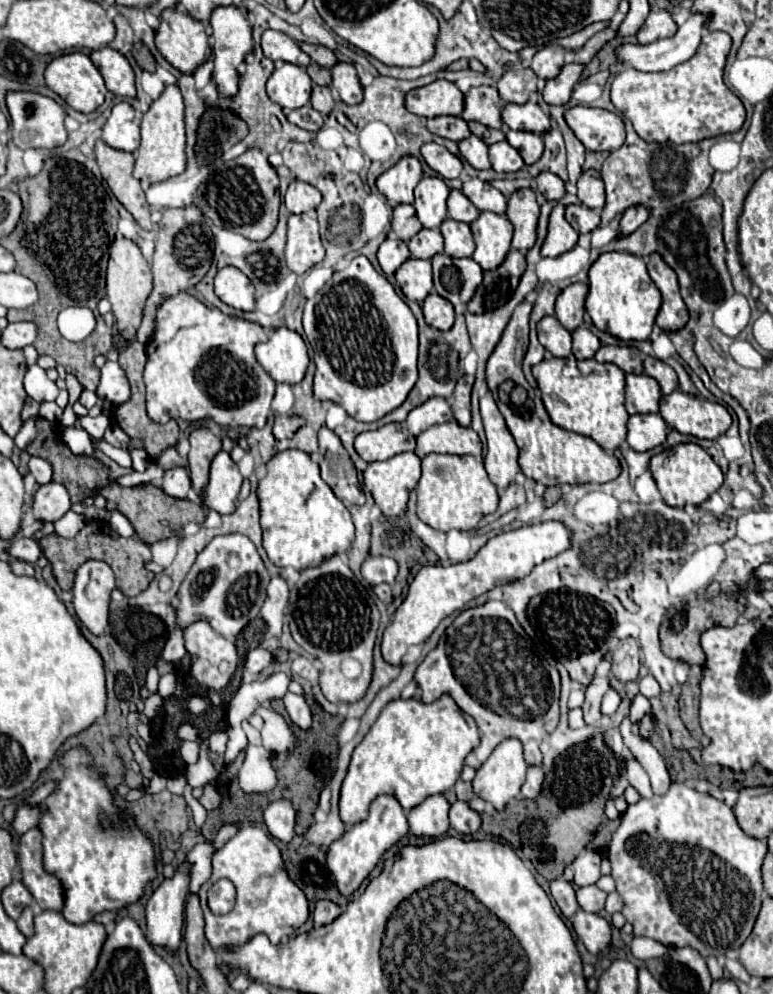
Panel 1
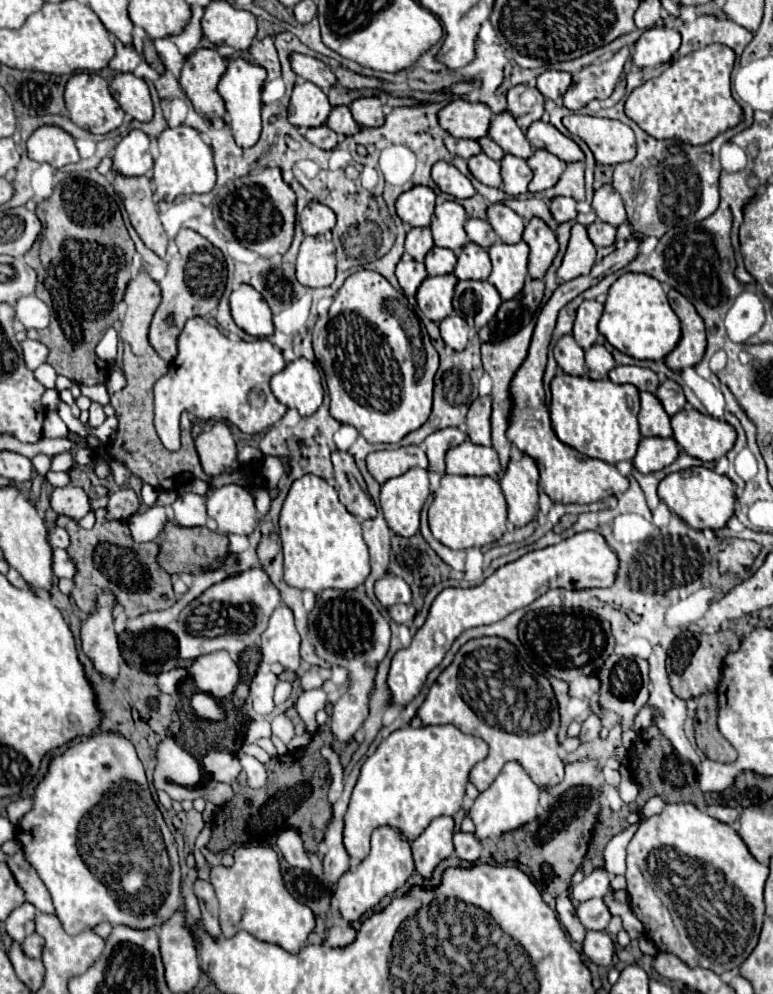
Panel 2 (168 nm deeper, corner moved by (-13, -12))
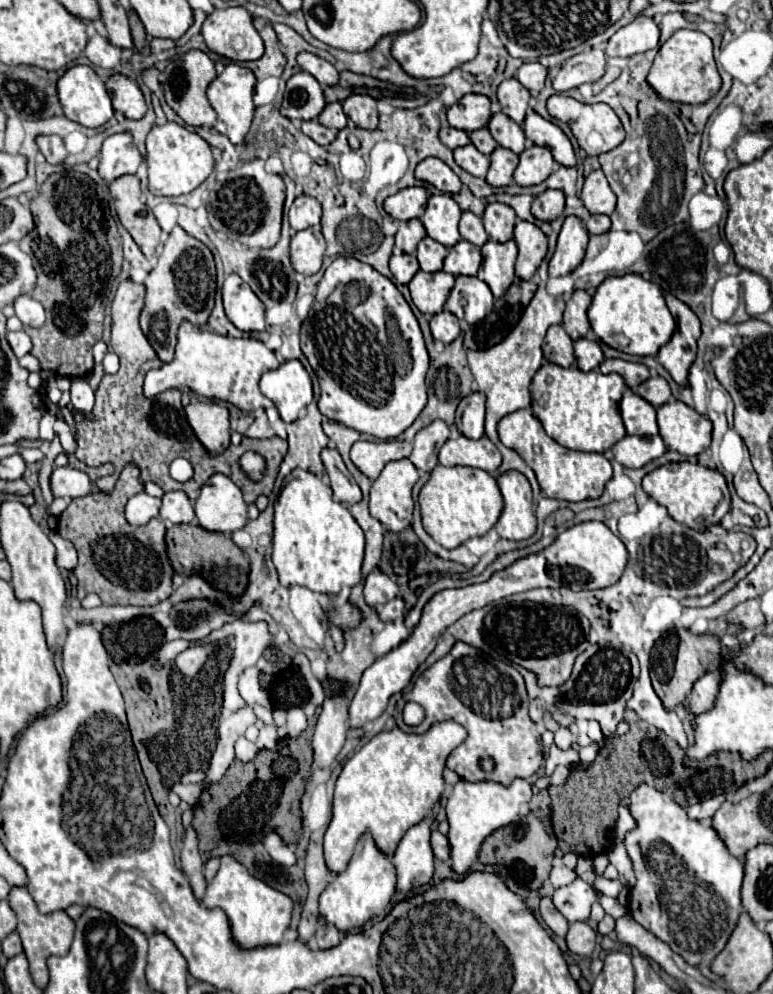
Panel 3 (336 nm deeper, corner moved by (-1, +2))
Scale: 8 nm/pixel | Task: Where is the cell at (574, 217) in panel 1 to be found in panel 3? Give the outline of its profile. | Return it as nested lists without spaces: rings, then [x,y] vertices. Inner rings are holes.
[[[590,216],[590,220],[586,220],[586,228],[590,234],[604,234],[610,230],[610,218],[608,216]]]

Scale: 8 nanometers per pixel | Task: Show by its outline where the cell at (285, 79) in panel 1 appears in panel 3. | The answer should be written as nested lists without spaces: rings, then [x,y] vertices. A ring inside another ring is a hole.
[[[308,72],[294,74],[286,84],[286,94],[282,102],[282,116],[294,120],[312,120],[326,106],[322,88],[318,80]]]

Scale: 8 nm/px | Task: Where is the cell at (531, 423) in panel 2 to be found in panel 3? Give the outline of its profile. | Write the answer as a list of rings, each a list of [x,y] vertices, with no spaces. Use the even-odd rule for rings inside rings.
[[[520,410],[504,416],[498,422],[498,436],[506,448],[516,450],[524,458],[524,462],[534,470],[538,484],[548,498],[558,498],[568,502],[600,498],[606,482],[612,478],[612,466],[604,458],[604,454],[568,450],[560,446],[544,432],[540,420],[530,410]]]

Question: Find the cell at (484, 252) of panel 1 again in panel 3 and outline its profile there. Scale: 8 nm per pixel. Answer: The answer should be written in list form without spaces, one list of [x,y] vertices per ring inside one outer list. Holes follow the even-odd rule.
[[[488,240],[482,246],[482,266],[478,278],[490,286],[494,298],[500,298],[516,280],[516,254],[518,250],[514,240],[510,240],[508,244],[496,244],[494,240]]]

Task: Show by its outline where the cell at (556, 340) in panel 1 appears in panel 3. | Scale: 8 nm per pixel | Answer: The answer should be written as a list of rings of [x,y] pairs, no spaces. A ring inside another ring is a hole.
[[[550,326],[546,332],[546,338],[542,342],[544,358],[552,364],[558,364],[562,368],[574,366],[574,350],[572,350],[572,338],[564,332],[562,326]]]

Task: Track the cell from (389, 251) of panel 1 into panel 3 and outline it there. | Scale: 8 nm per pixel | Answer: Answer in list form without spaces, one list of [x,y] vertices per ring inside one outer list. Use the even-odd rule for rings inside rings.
[[[394,248],[392,260],[390,260],[390,270],[400,284],[408,284],[414,278],[414,274],[420,270],[420,266],[418,266],[418,260],[414,254],[404,254],[398,248]]]

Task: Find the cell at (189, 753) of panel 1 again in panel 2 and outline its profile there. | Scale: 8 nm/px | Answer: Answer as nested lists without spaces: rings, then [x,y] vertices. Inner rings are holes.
[[[208,754],[208,756],[202,758],[204,770],[206,770],[214,780],[224,782],[224,784],[232,784],[232,782],[238,778],[238,774],[240,774],[240,764],[238,764],[238,766],[234,766],[234,764],[236,764],[234,756],[212,756],[212,754]]]

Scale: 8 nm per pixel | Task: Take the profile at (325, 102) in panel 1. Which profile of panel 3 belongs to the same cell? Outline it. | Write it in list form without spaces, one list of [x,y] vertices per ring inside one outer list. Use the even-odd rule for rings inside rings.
[[[334,102],[334,104],[326,104],[326,108],[324,108],[322,114],[318,116],[318,122],[320,122],[322,126],[342,130],[342,128],[346,128],[348,118],[346,118],[346,114],[344,114],[344,110],[342,110],[342,104]]]

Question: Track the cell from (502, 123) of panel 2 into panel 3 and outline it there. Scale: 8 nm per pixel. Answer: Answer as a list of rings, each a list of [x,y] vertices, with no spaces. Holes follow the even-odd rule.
[[[502,112],[492,116],[492,120],[488,122],[488,130],[502,148],[512,150],[514,154],[520,154],[526,148],[526,136],[522,128],[518,124],[512,124],[512,120],[508,120],[508,116],[504,116]]]

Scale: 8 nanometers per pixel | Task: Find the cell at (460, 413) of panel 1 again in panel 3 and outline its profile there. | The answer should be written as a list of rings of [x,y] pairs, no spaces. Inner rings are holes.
[[[474,392],[458,404],[456,426],[470,440],[484,436],[484,404],[486,396],[482,392]]]

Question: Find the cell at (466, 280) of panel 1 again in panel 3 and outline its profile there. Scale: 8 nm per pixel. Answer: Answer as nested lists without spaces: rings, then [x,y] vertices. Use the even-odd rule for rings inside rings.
[[[458,276],[444,308],[458,320],[476,324],[492,312],[492,306],[494,298],[484,282],[480,282],[476,276]]]

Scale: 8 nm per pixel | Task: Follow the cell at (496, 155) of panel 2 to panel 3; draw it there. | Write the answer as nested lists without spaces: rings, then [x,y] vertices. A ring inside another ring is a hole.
[[[480,128],[480,130],[476,130],[476,132],[470,132],[470,140],[472,140],[472,144],[474,144],[482,154],[486,154],[486,156],[490,156],[490,154],[494,152],[494,148],[498,146],[496,140],[490,136],[488,128]]]

